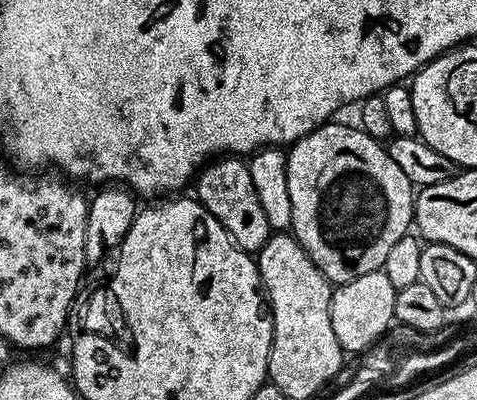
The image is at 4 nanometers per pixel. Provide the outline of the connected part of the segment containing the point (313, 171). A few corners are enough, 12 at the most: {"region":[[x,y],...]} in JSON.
{"region":[[359,125],[291,143],[291,233],[333,284],[381,269],[414,187]]}

